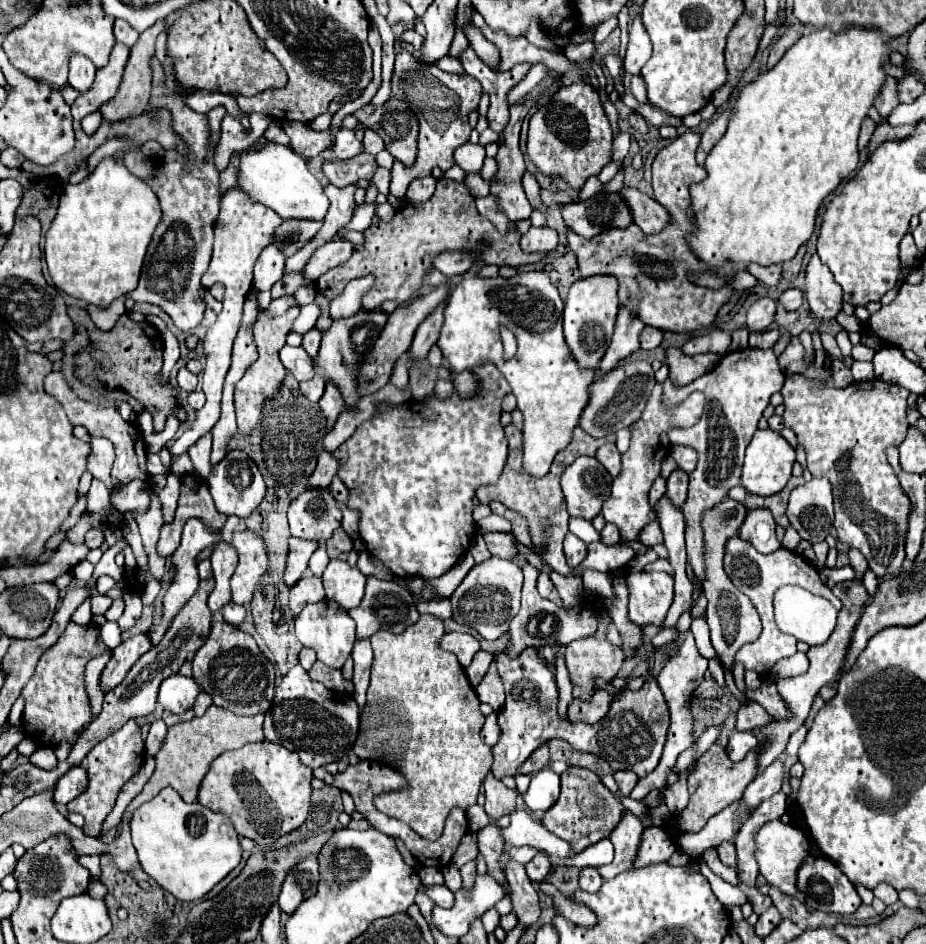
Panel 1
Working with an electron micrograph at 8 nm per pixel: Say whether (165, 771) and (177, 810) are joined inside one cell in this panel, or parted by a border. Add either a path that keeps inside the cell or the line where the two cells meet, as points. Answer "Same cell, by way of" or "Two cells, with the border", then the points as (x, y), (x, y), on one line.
Two cells, with the border (141, 867), (136, 848), (131, 840), (130, 825), (134, 813), (144, 803), (155, 799), (160, 791), (168, 787), (175, 789), (186, 803), (197, 802)

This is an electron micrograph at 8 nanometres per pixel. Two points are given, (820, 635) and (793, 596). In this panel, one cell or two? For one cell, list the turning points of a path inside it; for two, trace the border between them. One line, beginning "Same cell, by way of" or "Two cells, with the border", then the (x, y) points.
Same cell, by way of (809, 616)

